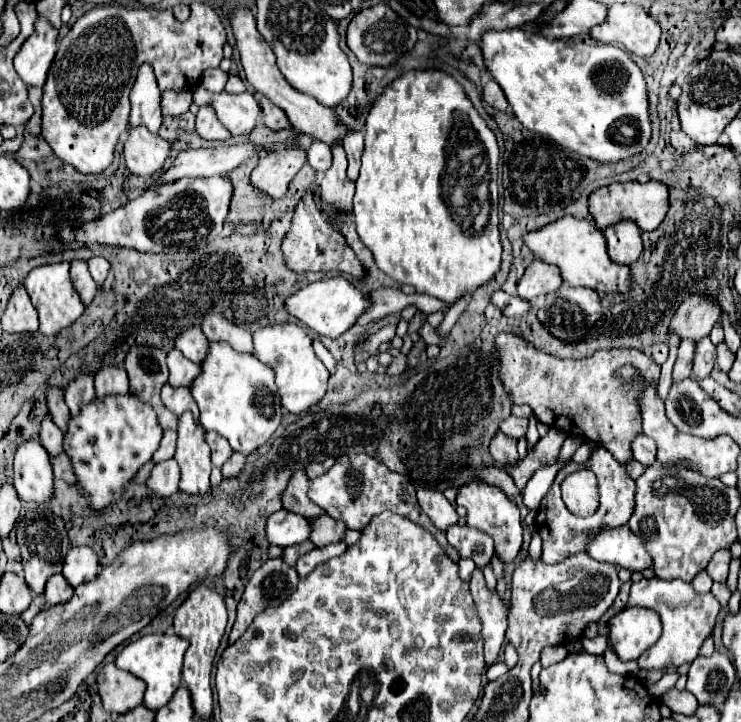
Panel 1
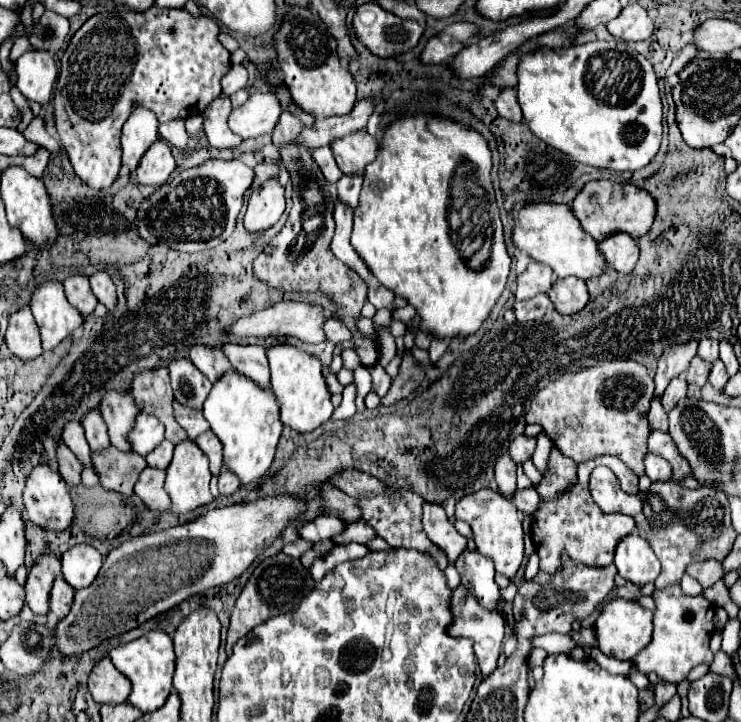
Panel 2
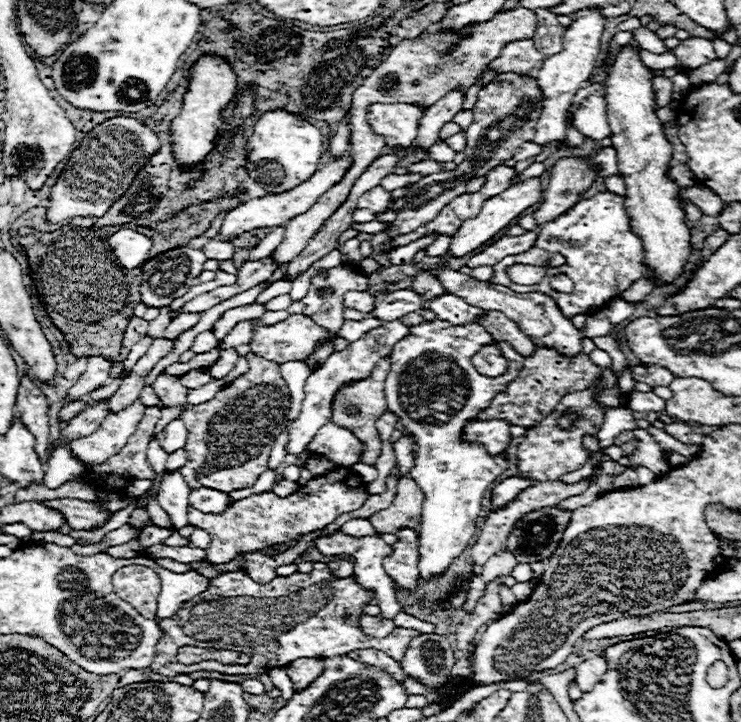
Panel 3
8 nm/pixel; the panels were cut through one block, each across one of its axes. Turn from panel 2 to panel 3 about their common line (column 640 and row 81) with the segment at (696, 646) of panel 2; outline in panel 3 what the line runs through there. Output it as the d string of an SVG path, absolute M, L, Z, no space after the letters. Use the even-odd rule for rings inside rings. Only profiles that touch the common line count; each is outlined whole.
M654 76L652 88L654 88L654 96L656 96L656 110L672 102L672 80L670 78Z

